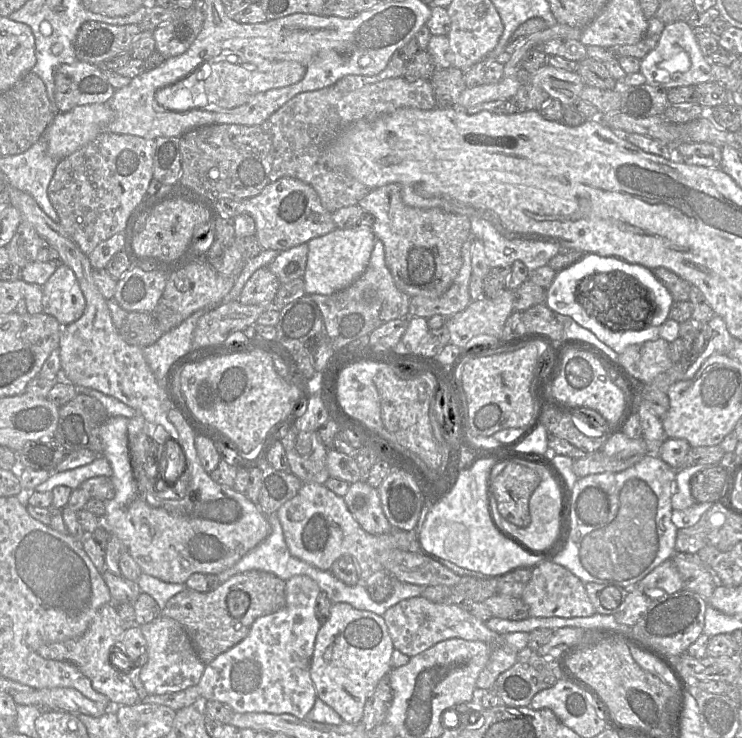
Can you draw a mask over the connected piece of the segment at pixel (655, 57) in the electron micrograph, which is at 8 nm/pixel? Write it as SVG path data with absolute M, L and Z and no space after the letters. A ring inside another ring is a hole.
M677 21L665 25L656 47L641 59L640 72L644 75L646 84L669 90L713 81L711 64L702 55L693 28L686 21Z

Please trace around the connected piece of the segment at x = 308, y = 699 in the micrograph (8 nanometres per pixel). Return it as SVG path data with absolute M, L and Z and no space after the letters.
M296 575L288 579L285 606L272 614L256 619L248 635L241 642L206 665L198 683L200 703L216 700L229 705L234 712L238 713L292 714L297 718L305 719L317 698L310 677L310 667L316 636L322 625L316 616L316 605L320 592L319 585L306 575Z

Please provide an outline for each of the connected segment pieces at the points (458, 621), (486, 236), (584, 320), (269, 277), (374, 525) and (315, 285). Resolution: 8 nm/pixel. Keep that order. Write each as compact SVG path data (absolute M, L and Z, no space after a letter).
M423 596L412 597L390 607L383 618L394 648L409 657L414 657L435 644L451 638L486 643L491 648L491 654L476 681L476 687L480 689L491 690L499 675L511 668L520 656L504 642L504 634L489 629L486 622L452 603L434 603Z
M470 217L469 220L471 234L483 243L487 262L491 268L511 267L518 260L531 272L547 265L562 249L561 245L554 243L508 240L488 220L477 217Z
M586 253L585 258L579 263L557 272L546 290L545 304L554 313L570 316L617 354L621 354L631 345L658 339L660 326L669 318L674 299L650 269L655 268L629 262L620 256L597 256Z
M262 267L245 283L238 300L244 305L271 303L280 286L278 278L269 268Z
M366 481L350 484L344 500L353 517L366 532L381 535L393 530L382 508L378 489Z
M371 227L335 228L330 233L309 240L306 270L303 276L306 295L331 295L352 285L366 270L375 235Z

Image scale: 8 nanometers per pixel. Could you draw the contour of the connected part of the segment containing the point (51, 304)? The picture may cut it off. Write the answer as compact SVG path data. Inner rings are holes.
M67 265L58 266L42 285L42 312L66 326L82 316L85 306L85 297L73 270Z

